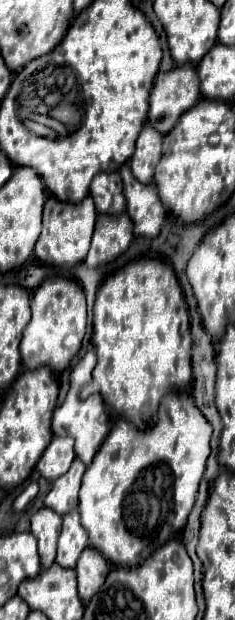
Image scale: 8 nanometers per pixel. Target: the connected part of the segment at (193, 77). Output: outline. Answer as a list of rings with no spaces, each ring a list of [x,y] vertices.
[[[181,64],[169,72],[159,72],[149,100],[149,122],[155,124],[159,132],[167,134],[177,124],[179,116],[199,98],[199,78],[193,64]]]

